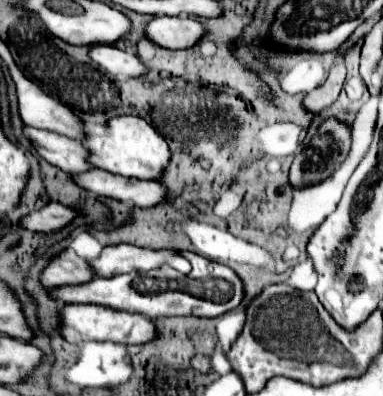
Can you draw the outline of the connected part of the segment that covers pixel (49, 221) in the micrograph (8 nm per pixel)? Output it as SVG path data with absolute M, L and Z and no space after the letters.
M50 201L50 205L44 205L40 209L30 211L28 215L22 215L18 223L22 229L28 229L28 231L52 233L52 231L58 231L60 227L68 225L74 215L76 215L74 209Z

